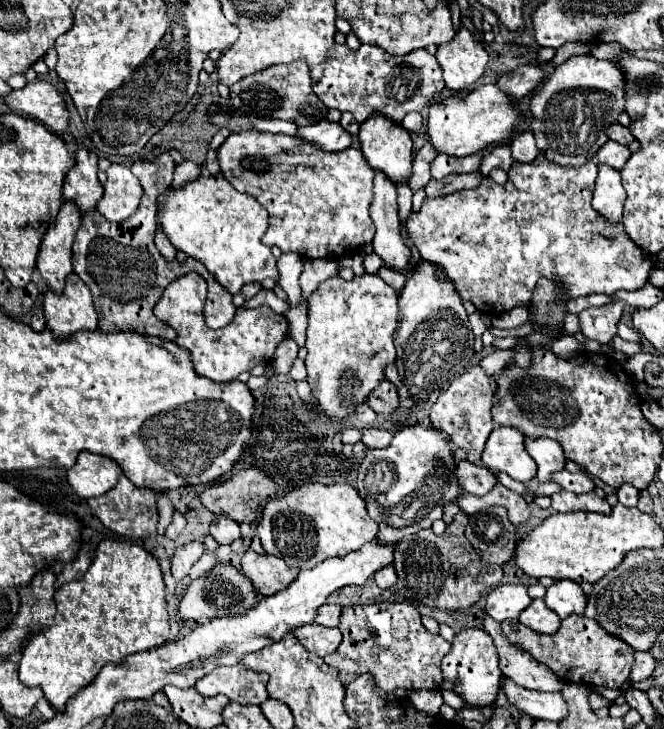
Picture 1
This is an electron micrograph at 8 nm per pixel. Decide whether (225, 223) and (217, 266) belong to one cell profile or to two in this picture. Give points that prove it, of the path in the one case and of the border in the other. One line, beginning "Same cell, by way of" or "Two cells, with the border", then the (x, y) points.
Same cell, by way of (224, 235), (218, 251)

